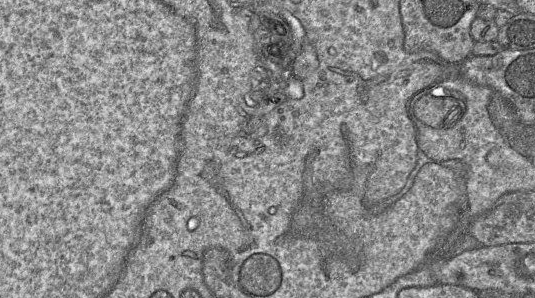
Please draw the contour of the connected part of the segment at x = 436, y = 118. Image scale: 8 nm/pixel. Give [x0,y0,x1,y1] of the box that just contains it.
[413,92,450,128]

